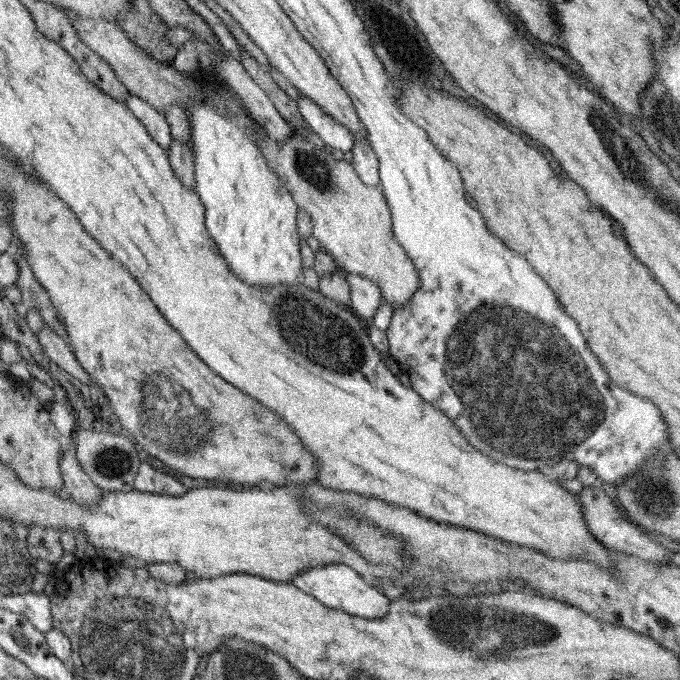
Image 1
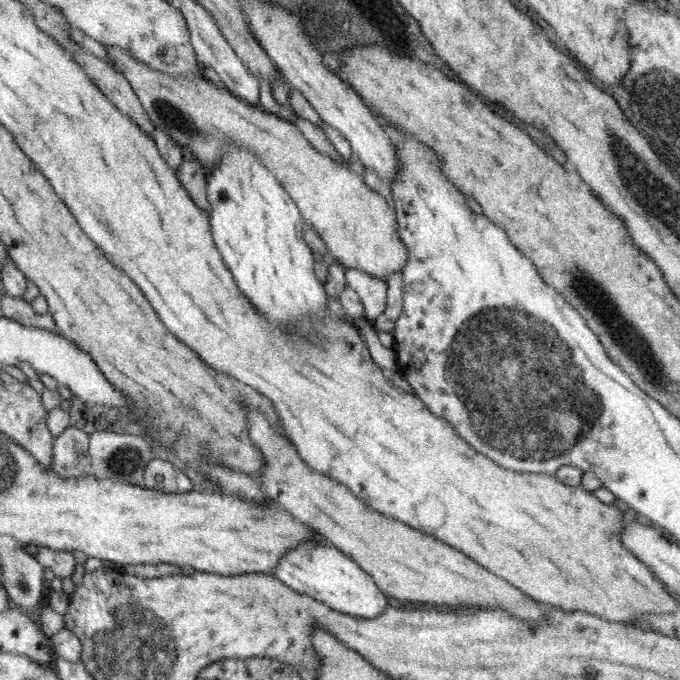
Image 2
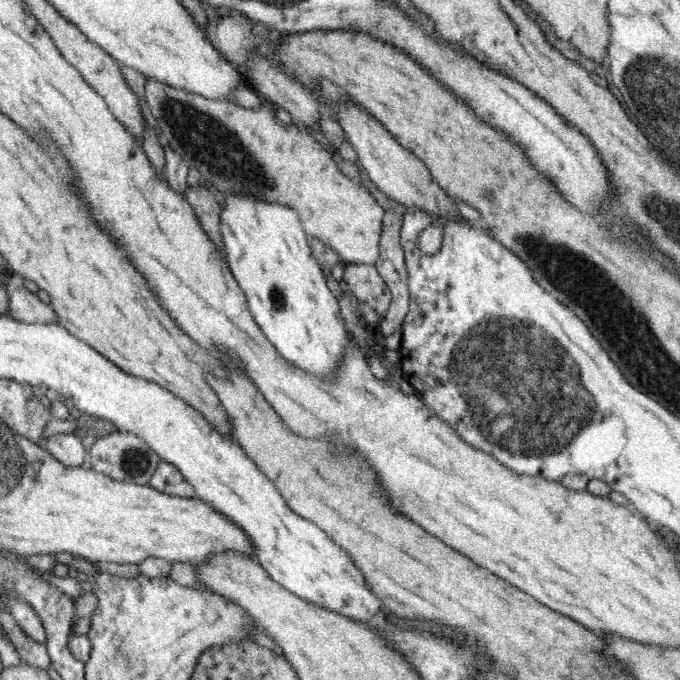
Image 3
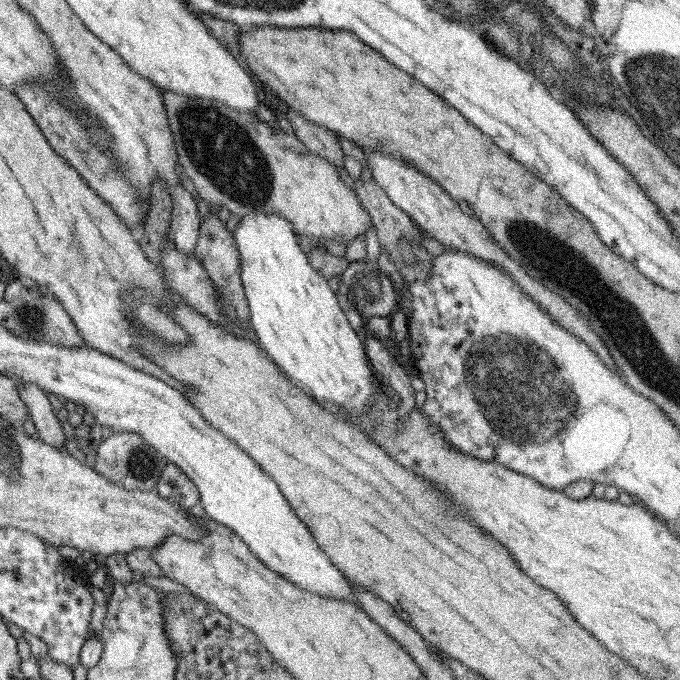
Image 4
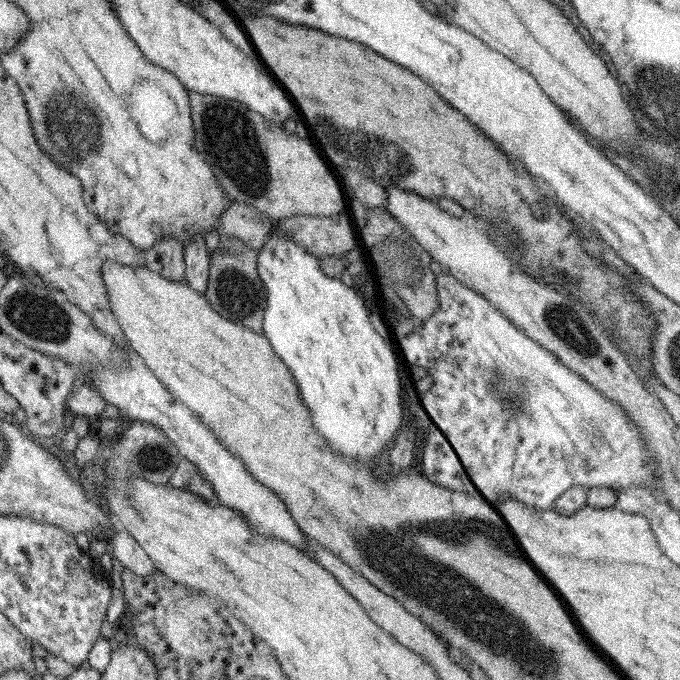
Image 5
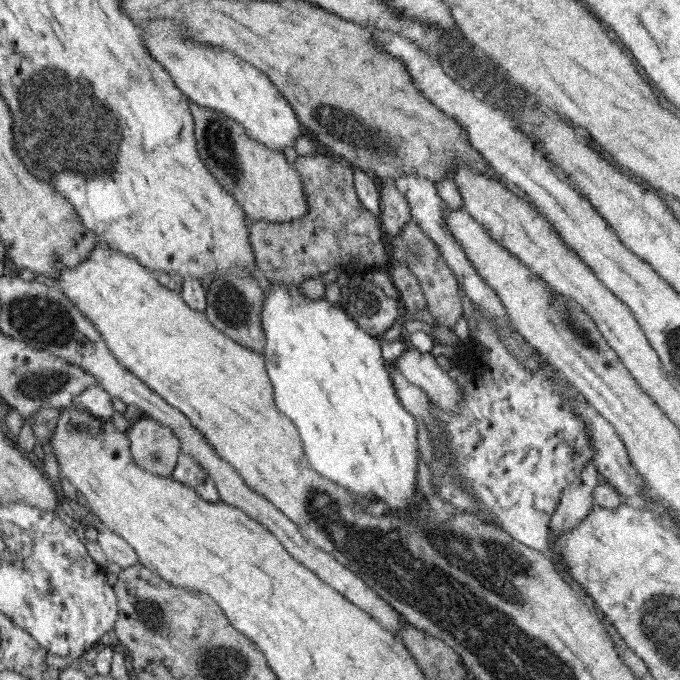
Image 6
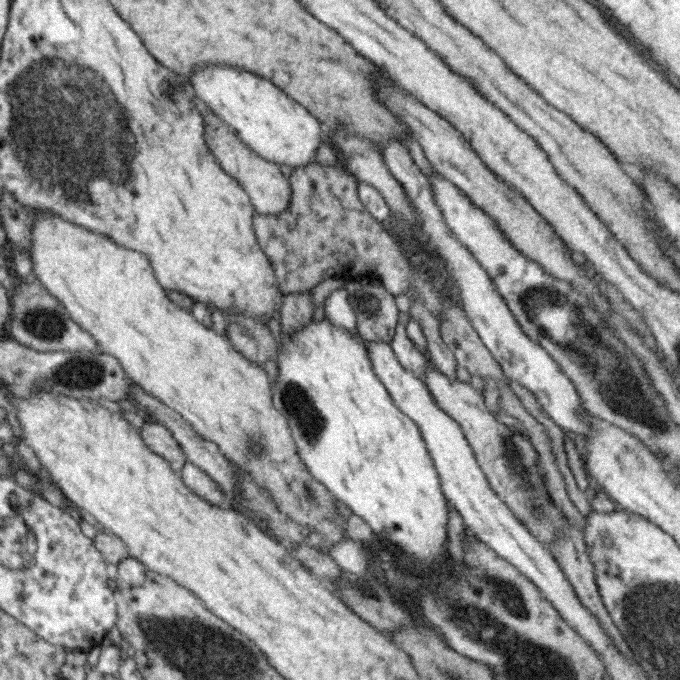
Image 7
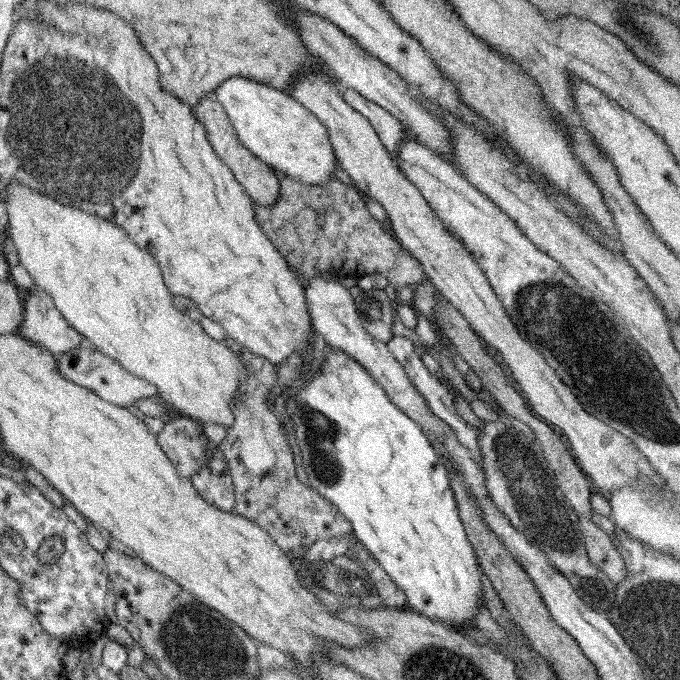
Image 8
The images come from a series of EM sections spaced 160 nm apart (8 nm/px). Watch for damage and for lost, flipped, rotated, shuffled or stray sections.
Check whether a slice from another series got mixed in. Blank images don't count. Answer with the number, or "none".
none

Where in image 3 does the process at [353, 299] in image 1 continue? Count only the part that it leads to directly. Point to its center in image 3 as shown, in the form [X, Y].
[365, 281]

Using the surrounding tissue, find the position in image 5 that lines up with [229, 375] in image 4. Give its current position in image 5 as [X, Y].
[236, 371]

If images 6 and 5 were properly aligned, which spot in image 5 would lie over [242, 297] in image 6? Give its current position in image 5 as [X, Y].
[252, 291]

